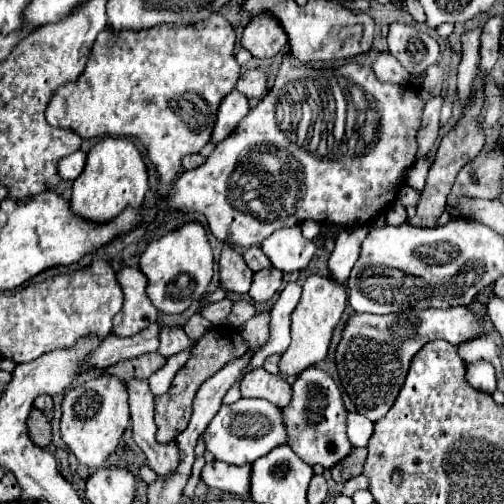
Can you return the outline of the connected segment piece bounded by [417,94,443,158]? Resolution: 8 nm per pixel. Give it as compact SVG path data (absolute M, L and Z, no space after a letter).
M437 94L433 98L429 98L429 102L425 104L425 112L423 112L423 126L417 134L417 144L419 144L419 154L417 158L429 154L439 138L439 112L441 112L441 104L443 104L443 94Z

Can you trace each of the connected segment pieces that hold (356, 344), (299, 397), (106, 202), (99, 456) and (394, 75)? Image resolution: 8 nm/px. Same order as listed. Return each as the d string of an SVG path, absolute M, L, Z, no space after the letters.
M465 306L447 310L403 310L385 316L355 314L343 330L335 362L341 384L353 400L357 412L377 422L395 404L409 370L409 362L425 342L433 338L445 338L447 342L469 342L489 332L493 332L493 322L489 320L489 316L475 314Z
M307 368L297 376L293 384L293 402L283 408L285 410L285 426L289 426L289 446L293 452L307 464L321 464L323 468L333 468L337 462L347 458L353 450L353 444L347 438L347 408L343 404L339 386L335 380L319 370L319 368Z
M103 138L87 154L83 172L73 182L71 210L83 218L107 222L127 206L139 206L147 192L147 166L135 144L127 138Z
M97 374L89 382L75 388L69 388L61 404L61 438L67 448L75 454L79 464L85 464L91 470L103 466L107 456L117 448L125 426L129 424L129 404L125 394L125 384L115 376Z
M383 52L375 58L373 72L377 74L377 78L381 78L381 82L407 82L409 80L409 72L389 52Z

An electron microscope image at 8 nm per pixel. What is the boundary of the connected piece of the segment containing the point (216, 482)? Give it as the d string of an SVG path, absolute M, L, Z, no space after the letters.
M213 460L211 464L205 464L201 470L201 480L209 488L233 492L239 496L247 496L249 492L249 470L251 466L233 466L219 460Z

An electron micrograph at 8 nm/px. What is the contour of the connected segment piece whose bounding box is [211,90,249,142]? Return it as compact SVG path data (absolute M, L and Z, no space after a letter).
M231 90L231 94L227 94L221 100L221 106L217 110L215 126L211 132L211 142L225 140L235 130L235 126L241 122L241 118L247 116L247 112L249 112L247 98L241 92Z

